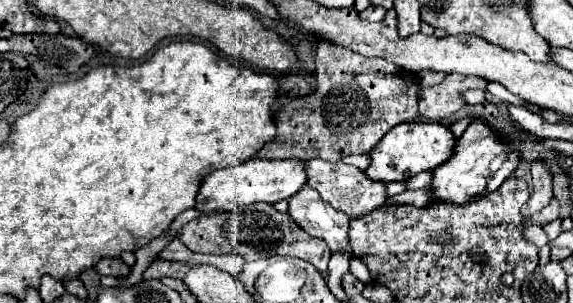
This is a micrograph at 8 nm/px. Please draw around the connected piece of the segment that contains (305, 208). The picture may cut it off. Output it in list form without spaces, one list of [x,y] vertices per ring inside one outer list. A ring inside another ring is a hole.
[[[307,185],[289,199],[289,215],[309,235],[321,237],[333,253],[343,251],[349,243],[349,217],[321,201],[317,191]]]

